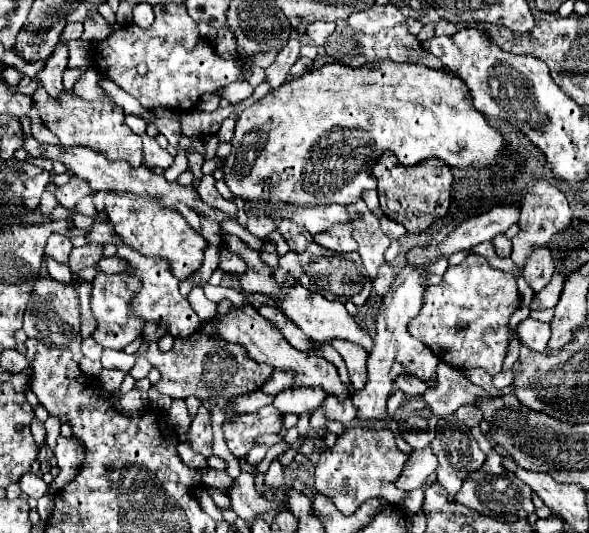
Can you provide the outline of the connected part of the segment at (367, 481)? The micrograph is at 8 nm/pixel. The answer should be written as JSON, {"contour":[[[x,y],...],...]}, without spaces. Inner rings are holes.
{"contour":[[[347,428],[337,438],[335,446],[319,456],[315,464],[315,490],[329,496],[345,516],[353,514],[367,498],[383,498],[389,504],[401,504],[407,492],[399,490],[395,482],[407,458],[409,454],[397,448],[391,428]]]}

